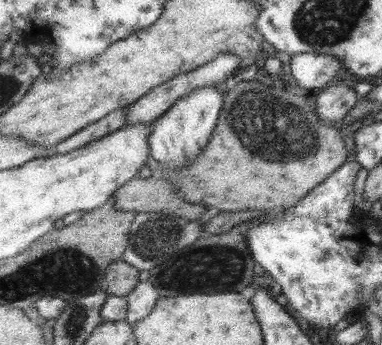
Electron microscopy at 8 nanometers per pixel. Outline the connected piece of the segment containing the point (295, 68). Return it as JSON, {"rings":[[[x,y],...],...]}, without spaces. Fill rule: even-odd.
{"rings":[[[299,53],[291,56],[289,72],[294,80],[307,89],[321,89],[334,83],[335,74],[344,62],[333,55]]]}

